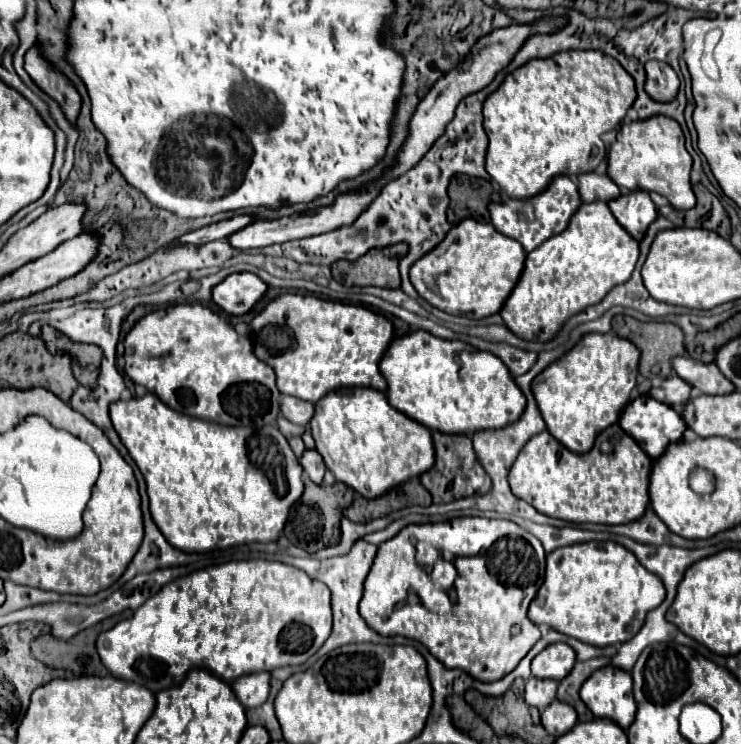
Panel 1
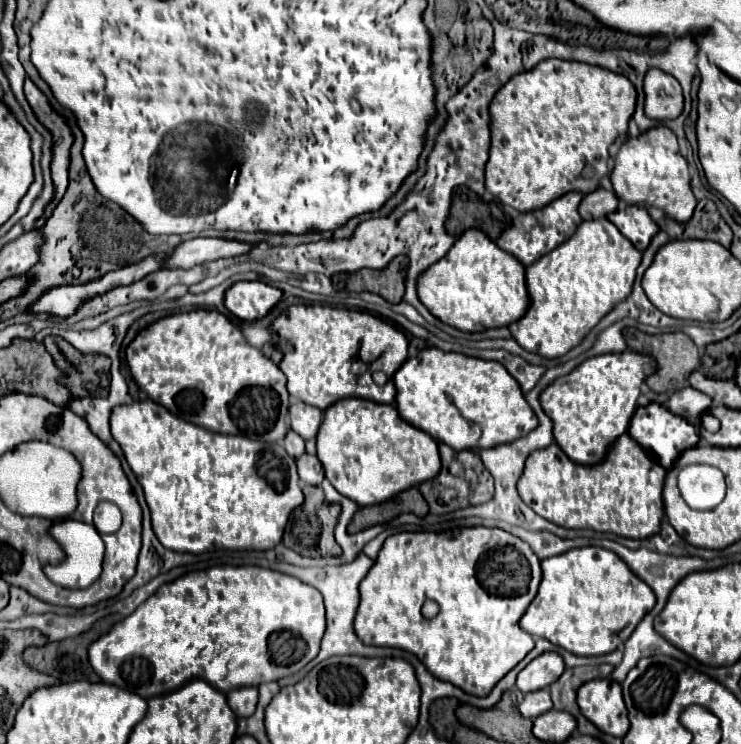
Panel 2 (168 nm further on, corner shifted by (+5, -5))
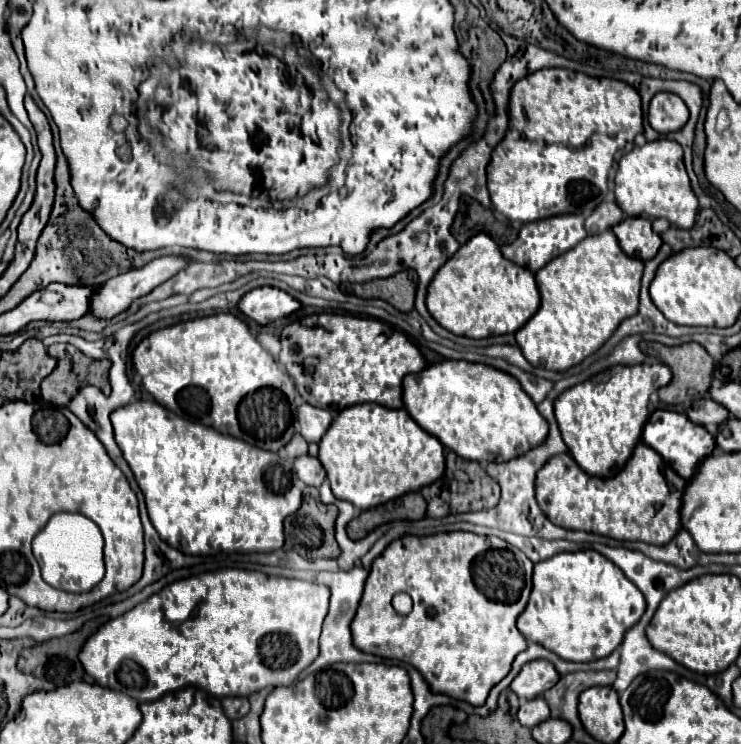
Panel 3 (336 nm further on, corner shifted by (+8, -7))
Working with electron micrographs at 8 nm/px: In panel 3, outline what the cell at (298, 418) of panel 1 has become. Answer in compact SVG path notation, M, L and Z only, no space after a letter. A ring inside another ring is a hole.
M302 404L298 408L298 422L300 422L300 432L308 442L320 442L324 432L332 424L332 412L324 408L316 408L312 404Z

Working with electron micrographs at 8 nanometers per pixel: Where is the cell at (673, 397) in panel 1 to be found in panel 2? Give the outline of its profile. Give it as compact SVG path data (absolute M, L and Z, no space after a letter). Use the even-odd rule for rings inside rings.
M687 386L687 388L681 388L681 390L677 390L671 398L669 398L669 410L671 412L675 412L675 414L679 414L679 416L691 416L693 420L699 420L699 416L707 410L711 406L711 400L703 394L703 392L699 392L699 390L695 390L695 388L691 388L691 386Z

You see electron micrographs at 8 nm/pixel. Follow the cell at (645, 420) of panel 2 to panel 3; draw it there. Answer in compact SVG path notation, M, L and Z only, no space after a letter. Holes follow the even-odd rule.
M656 410L652 412L652 416L648 418L646 426L644 426L644 434L642 440L658 450L658 454L662 454L664 462L668 466L672 466L684 480L692 480L698 464L712 454L716 442L714 436L700 424L694 424L688 416L678 414L678 412L668 412L668 410Z

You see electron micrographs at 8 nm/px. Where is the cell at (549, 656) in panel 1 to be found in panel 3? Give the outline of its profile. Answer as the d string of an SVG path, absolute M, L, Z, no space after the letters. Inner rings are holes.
M532 660L524 664L520 674L510 684L510 690L519 698L519 710L522 700L530 702L532 698L544 694L550 686L554 686L554 682L558 682L558 678L558 672L546 660Z

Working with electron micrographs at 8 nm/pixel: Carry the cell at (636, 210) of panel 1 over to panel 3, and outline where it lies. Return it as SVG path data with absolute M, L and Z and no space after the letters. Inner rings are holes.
M624 218L618 226L612 228L622 250L636 260L648 262L656 256L662 246L662 238L652 230L650 220L646 218Z

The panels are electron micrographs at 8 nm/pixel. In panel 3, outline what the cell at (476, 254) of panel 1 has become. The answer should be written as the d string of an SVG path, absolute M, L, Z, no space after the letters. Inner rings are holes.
M488 234L474 236L438 270L426 298L426 306L438 324L452 334L468 338L514 334L540 306L540 292L532 270L524 270L506 260Z

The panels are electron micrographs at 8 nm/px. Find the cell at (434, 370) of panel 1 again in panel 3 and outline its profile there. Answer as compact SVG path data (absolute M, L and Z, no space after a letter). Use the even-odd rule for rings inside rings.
M446 360L428 366L422 374L406 376L404 408L422 430L436 436L446 448L480 464L518 458L548 436L548 422L520 382L508 372L484 364Z

